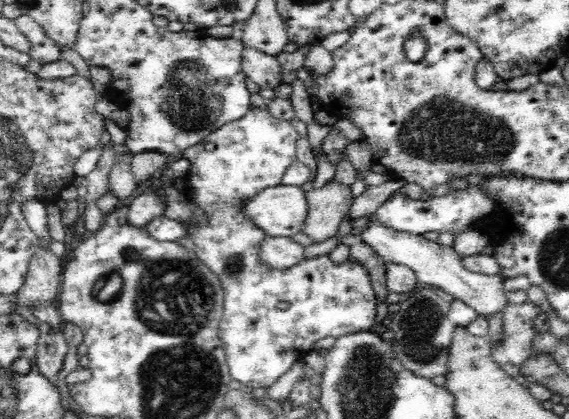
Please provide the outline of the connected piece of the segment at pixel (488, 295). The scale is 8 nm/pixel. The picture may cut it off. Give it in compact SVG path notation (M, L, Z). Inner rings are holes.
M371 221L359 235L367 245L371 246L387 264L399 264L410 267L417 278L417 288L423 286L433 289L443 289L453 295L461 303L472 307L477 315L489 319L495 313L502 313L509 303L503 290L503 278L498 275L485 275L463 266L462 256L452 247L439 245L436 241L426 239L424 236L415 235L411 232L392 230L377 221Z

